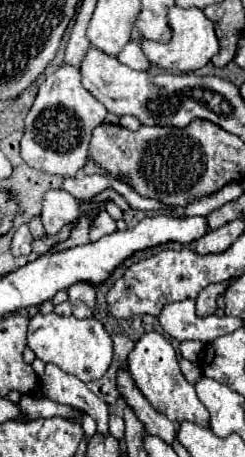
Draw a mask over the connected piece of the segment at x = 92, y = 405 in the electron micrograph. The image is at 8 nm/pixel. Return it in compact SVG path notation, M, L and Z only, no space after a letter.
M47 363L43 373L45 397L57 403L65 403L77 409L83 409L97 421L99 433L109 433L109 407L101 401L81 379L71 373L65 373L53 363Z

